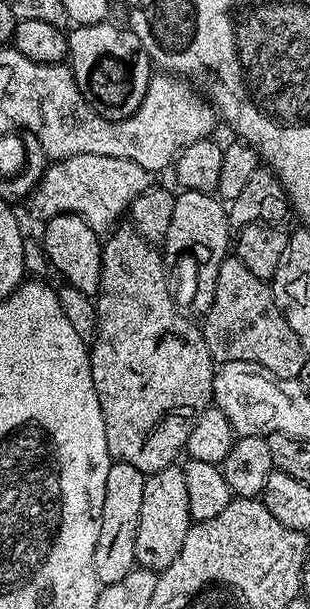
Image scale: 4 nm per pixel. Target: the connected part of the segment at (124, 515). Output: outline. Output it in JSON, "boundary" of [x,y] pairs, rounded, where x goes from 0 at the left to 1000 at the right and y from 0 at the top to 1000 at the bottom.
{"boundary":[[[368,757],[348,767],[348,788],[335,791],[335,839],[323,852],[323,885],[310,885],[310,911],[303,913],[303,936],[316,946],[319,962],[377,957],[400,951],[413,938],[439,933],[439,872],[452,859],[452,826],[465,826],[465,793],[474,778],[452,775],[426,760]]]}

